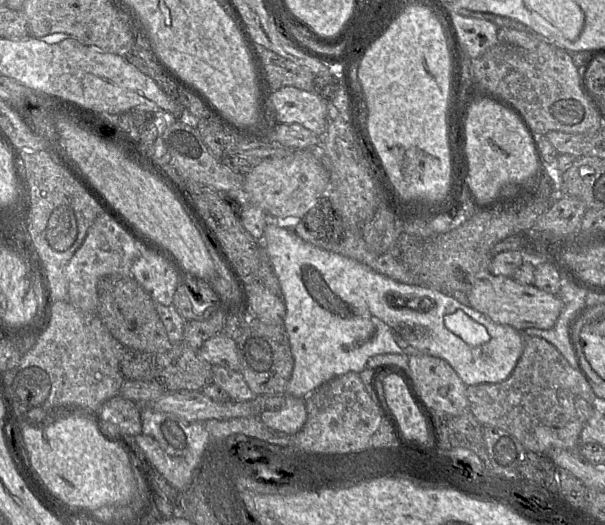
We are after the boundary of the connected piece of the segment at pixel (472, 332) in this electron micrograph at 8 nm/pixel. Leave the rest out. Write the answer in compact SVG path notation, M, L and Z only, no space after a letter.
M267 224L261 239L265 247L274 273L276 274L280 288L282 290L282 299L286 307L284 319L284 328L287 332L291 353L294 360L294 366L291 377L285 387L285 395L291 395L298 398L306 398L310 393L329 382L330 380L348 372L360 373L367 367L367 361L370 357L378 354L406 354L410 355L430 355L441 358L448 362L455 370L460 379L466 386L479 384L495 384L505 381L514 371L517 362L523 352L525 336L509 325L502 325L493 322L483 313L465 306L454 299L450 294L444 294L435 289L430 289L421 285L408 285L392 280L382 274L379 274L366 265L345 257L343 255L323 250L300 239L294 232L288 228L280 227L276 224Z

